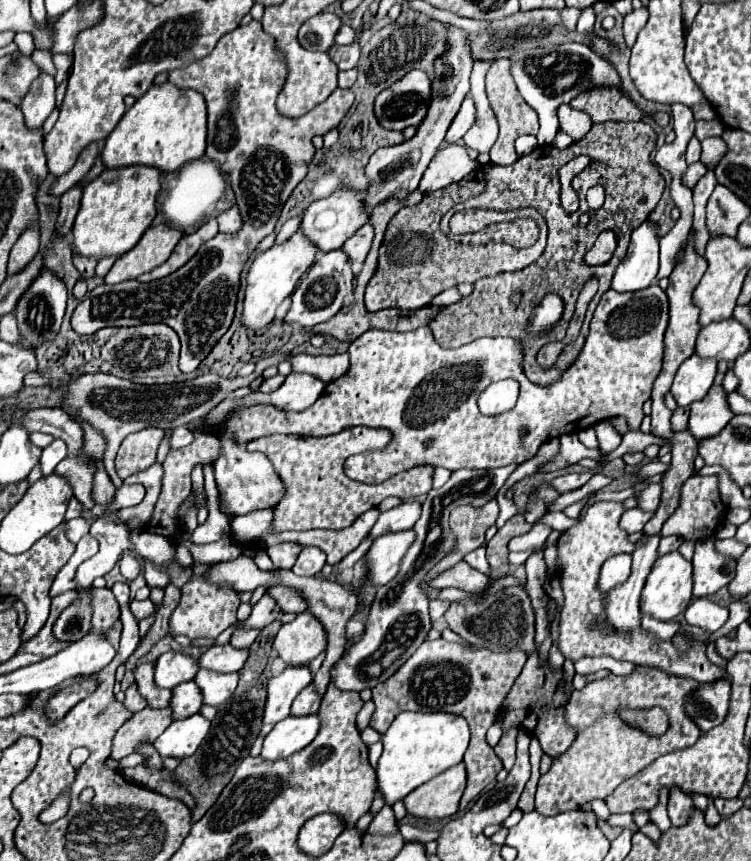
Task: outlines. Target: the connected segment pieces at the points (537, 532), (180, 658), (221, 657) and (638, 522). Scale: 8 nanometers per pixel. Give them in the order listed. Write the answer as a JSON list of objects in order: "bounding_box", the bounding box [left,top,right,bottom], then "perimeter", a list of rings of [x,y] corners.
[{"bounding_box":[508,524,553,552],"perimeter":[[[535,524],[535,526],[531,528],[531,532],[513,538],[513,540],[509,542],[508,548],[511,552],[520,552],[531,550],[531,548],[537,548],[537,546],[541,546],[541,544],[547,540],[547,536],[549,536],[551,532],[553,532],[551,526],[547,526],[547,524]]]},{"bounding_box":[155,652,199,688],"perimeter":[[[165,652],[155,666],[155,682],[161,688],[175,688],[181,682],[193,680],[199,672],[197,660],[181,652]]]},{"bounding_box":[199,644,249,672],"perimeter":[[[231,644],[213,646],[201,658],[199,666],[217,672],[239,672],[249,658],[249,648],[233,648]]]},{"bounding_box":[621,508,655,534],"perimeter":[[[633,508],[633,510],[627,510],[621,518],[621,528],[627,530],[629,534],[631,532],[641,532],[645,522],[649,522],[649,518],[653,518],[655,512],[647,512],[647,510],[641,510],[641,508]]]}]

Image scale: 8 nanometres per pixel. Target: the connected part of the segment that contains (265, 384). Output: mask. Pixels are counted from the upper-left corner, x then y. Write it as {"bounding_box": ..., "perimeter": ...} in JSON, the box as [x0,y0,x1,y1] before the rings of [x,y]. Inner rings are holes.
{"bounding_box":[259,374,285,394],"perimeter":[[[275,374],[273,378],[267,378],[267,380],[263,380],[261,382],[261,386],[259,386],[259,392],[265,392],[265,394],[269,394],[269,392],[275,392],[281,384],[283,384],[283,380],[285,380],[285,376],[281,376],[281,374]]]}

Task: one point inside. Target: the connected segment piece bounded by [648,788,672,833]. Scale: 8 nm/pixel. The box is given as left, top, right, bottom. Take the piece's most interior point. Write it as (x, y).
(659, 815)

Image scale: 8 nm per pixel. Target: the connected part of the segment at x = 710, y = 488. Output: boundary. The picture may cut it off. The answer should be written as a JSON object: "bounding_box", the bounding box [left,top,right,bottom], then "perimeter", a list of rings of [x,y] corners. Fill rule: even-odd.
{"bounding_box":[661,476,727,540],"perimeter":[[[691,476],[681,488],[681,504],[679,504],[677,512],[665,522],[661,536],[675,534],[683,540],[701,540],[701,538],[713,536],[725,516],[725,510],[727,510],[725,504],[721,502],[717,484],[719,482],[715,476]]]}

